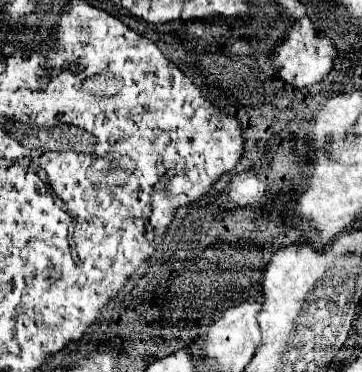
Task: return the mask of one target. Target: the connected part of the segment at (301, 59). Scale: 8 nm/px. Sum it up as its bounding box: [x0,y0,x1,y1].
[272,18,336,88]

